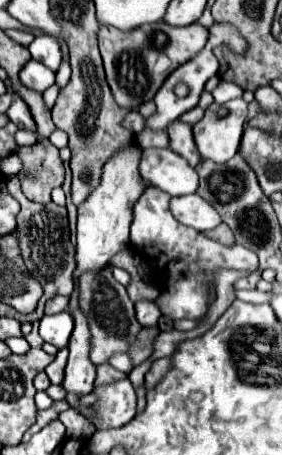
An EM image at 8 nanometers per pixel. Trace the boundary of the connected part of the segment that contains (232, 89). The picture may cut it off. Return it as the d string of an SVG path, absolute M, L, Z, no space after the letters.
M221 80L219 86L213 90L213 98L215 98L217 104L225 104L225 102L229 102L233 98L241 98L241 94L243 94L243 90L237 84L225 82L225 80Z

